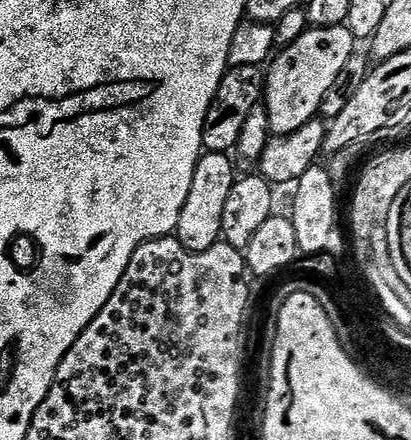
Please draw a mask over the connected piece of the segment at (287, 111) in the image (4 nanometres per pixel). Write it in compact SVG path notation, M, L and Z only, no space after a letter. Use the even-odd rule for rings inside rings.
M346 26L312 28L292 44L284 44L274 53L265 72L262 103L269 114L269 126L276 137L289 137L320 115L325 94L345 62L356 55L357 37Z

